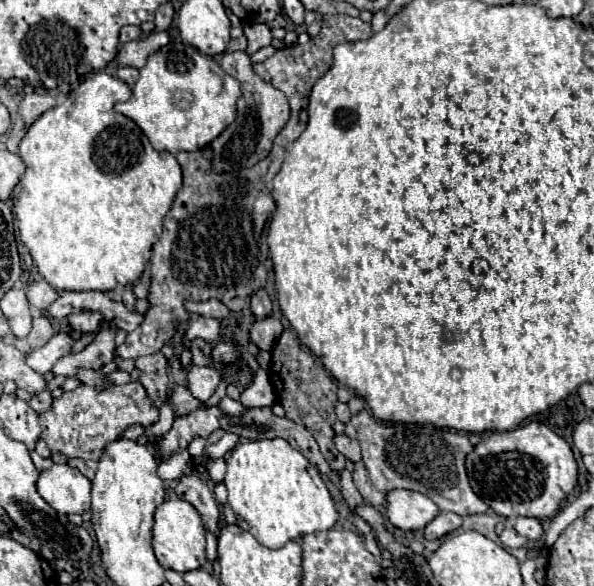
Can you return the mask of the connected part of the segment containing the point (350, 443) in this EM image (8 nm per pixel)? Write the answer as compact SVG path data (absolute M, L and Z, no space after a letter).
M335 435L335 447L353 463L361 461L361 449L359 449L359 443L349 439L347 435Z

